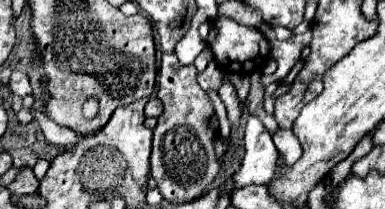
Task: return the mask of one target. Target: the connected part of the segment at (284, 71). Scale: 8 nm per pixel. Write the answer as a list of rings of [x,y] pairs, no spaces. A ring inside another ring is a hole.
[[[310,29],[306,33],[292,37],[290,41],[274,41],[270,57],[278,63],[278,71],[274,75],[263,75],[262,85],[266,87],[278,79],[284,79],[290,73],[290,69],[300,61],[300,53],[302,53],[304,46],[309,46],[312,37]]]

